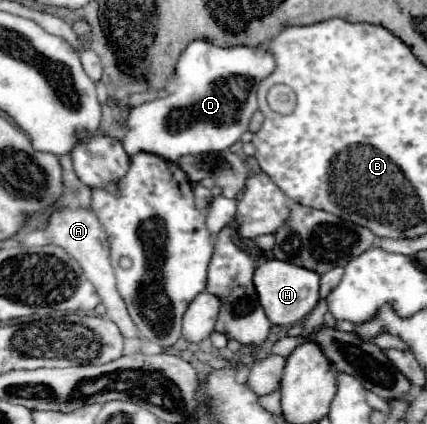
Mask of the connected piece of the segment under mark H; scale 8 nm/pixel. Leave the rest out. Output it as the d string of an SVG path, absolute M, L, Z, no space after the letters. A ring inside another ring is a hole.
M262 259L254 273L254 287L266 317L274 325L296 325L320 301L320 275L298 265L290 265L288 261Z

